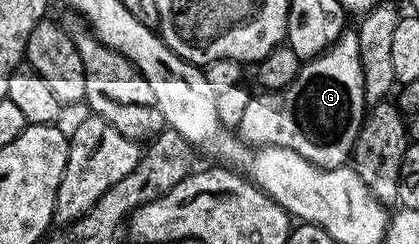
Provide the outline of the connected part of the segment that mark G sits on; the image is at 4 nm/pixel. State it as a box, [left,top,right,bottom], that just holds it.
[235,28,366,170]

